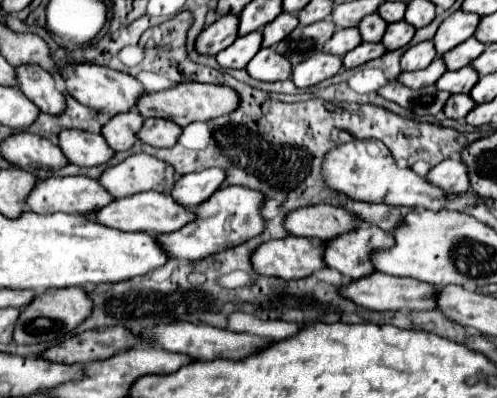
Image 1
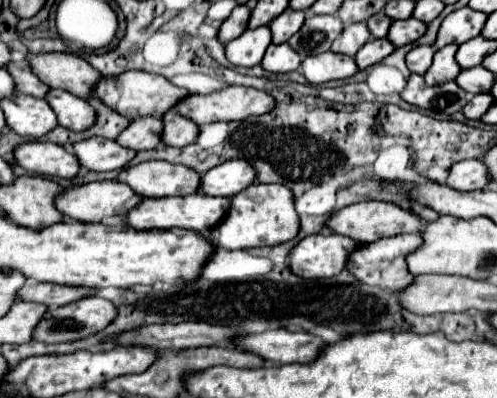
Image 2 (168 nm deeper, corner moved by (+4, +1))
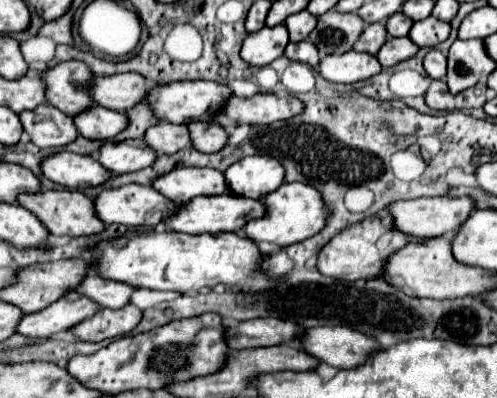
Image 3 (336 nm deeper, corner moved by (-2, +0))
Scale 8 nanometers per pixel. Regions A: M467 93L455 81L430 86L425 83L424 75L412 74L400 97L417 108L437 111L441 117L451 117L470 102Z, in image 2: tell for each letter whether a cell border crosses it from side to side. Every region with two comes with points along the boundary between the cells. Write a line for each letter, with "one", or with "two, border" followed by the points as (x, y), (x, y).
A: one

